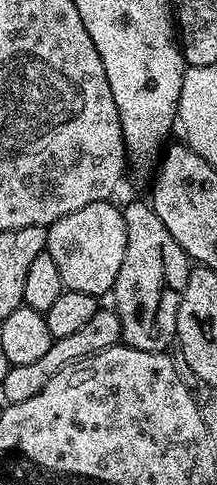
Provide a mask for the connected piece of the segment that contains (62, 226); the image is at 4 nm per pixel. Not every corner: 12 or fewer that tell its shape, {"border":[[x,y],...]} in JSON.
{"border":[[86,204],[47,227],[67,289],[111,291],[128,235],[121,207]]}

